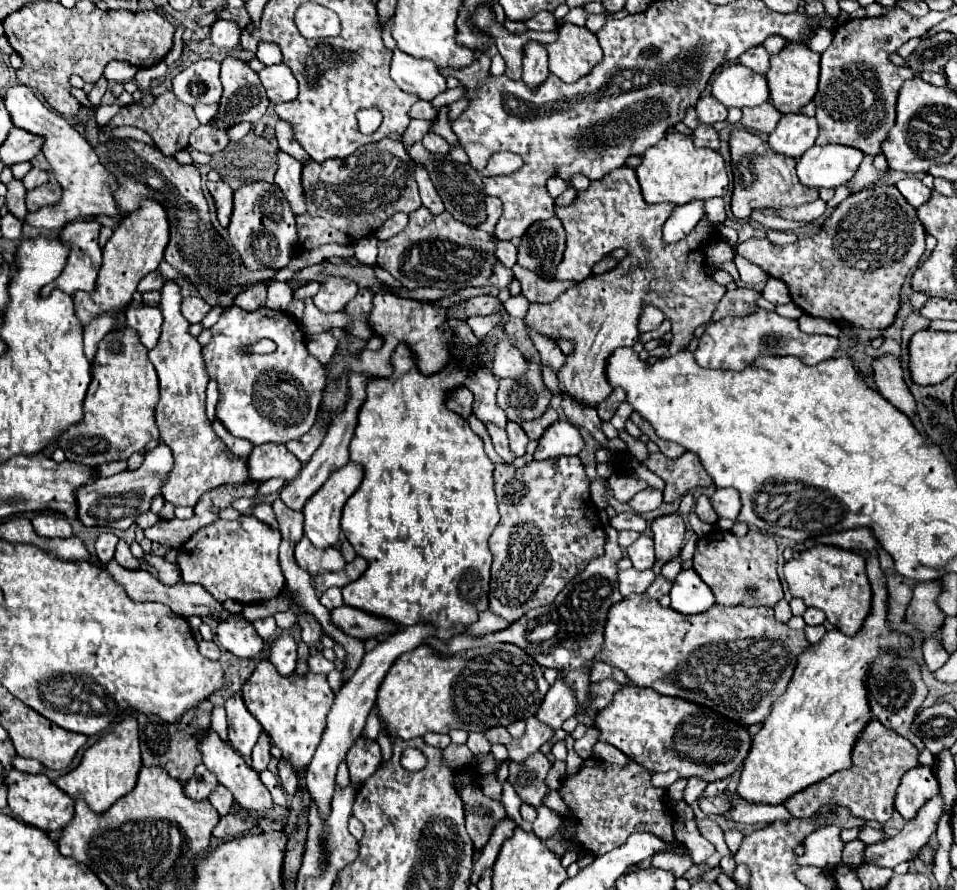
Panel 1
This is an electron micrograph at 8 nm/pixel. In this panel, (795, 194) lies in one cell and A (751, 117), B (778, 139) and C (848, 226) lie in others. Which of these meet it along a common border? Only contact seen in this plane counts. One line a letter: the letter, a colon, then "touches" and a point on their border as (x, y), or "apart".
A: touches (751, 130)
B: touches (780, 153)
C: apart

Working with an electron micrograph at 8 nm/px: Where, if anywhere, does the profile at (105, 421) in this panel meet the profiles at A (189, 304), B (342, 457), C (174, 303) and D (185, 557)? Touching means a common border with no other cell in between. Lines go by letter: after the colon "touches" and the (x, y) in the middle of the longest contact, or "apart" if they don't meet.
A: apart
B: apart
C: touches (158, 393)
D: apart

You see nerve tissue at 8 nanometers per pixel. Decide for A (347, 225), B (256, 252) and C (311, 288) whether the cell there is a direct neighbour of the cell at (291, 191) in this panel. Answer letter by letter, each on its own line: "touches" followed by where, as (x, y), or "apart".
A: touches (302, 192)
B: touches (284, 197)
C: apart

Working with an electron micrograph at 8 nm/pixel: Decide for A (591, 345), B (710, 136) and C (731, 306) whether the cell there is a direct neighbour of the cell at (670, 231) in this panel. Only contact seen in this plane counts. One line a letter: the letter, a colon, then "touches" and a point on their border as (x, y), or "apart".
A: touches (680, 239)
B: apart
C: apart

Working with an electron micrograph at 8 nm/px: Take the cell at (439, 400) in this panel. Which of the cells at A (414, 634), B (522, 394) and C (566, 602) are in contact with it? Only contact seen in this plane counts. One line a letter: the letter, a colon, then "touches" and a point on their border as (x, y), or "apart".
A: touches (430, 624)
B: apart
C: touches (450, 637)

